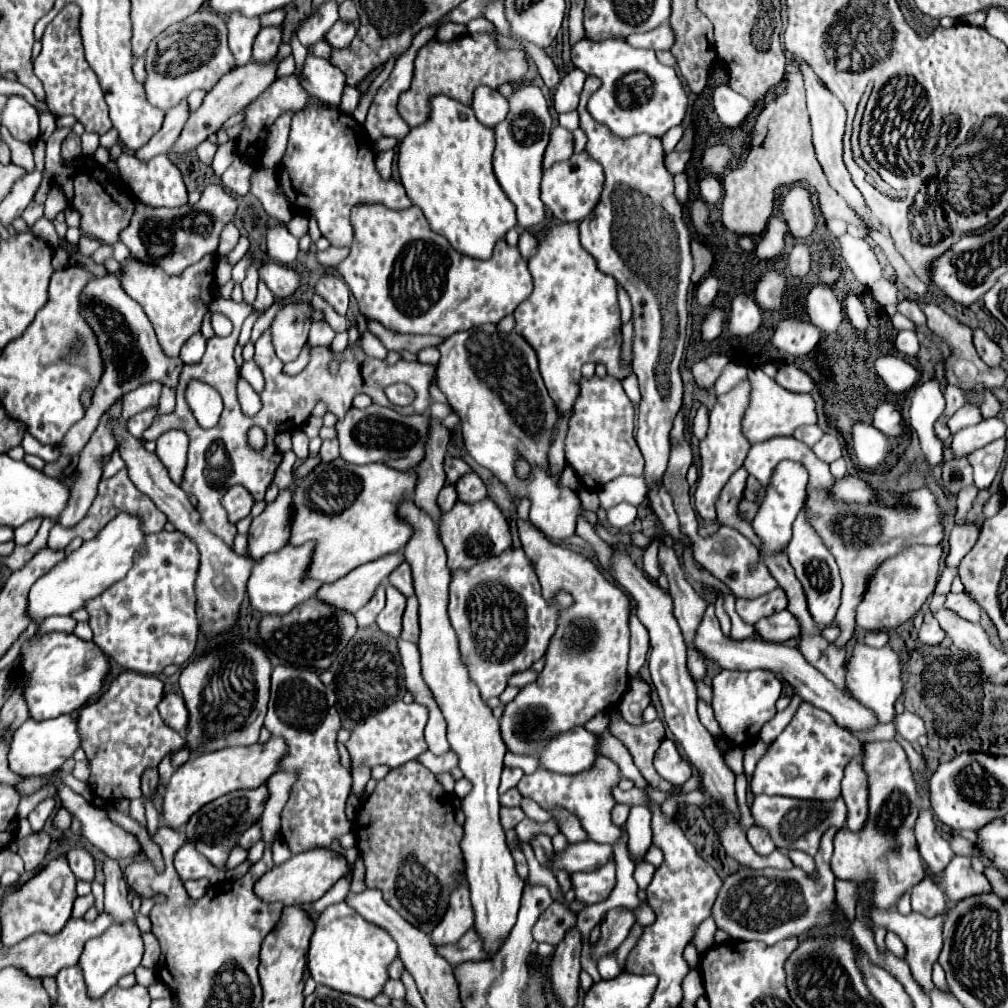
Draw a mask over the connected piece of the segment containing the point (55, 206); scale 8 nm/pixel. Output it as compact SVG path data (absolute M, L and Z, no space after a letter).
M53 187L49 191L49 195L47 195L47 201L45 201L45 217L47 219L55 219L55 215L65 211L65 207L67 207L67 199L65 199L63 191Z

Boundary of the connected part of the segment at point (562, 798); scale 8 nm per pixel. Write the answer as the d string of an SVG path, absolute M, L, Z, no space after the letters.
M597 757L595 767L581 771L581 773L575 773L575 775L553 773L543 767L537 767L535 773L523 775L517 789L523 797L533 799L535 803L539 803L547 811L563 807L565 811L579 817L579 823L587 831L587 837L591 841L613 845L621 837L621 829L617 825L613 825L611 819L611 810L616 804L613 795L611 795L611 789L619 783L619 775L621 775L621 771L619 771L617 763L613 763L607 757Z

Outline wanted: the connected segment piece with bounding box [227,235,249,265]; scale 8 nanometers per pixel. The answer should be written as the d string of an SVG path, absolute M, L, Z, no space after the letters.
M243 235L243 237L239 239L237 247L235 247L235 249L233 249L233 251L227 255L229 263L231 263L231 265L235 265L235 263L237 263L237 261L239 261L239 259L241 259L241 257L247 253L247 251L249 251L249 239Z

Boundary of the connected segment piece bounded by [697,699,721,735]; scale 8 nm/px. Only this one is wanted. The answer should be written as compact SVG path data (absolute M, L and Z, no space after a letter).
M699 699L697 701L697 715L699 715L699 721L705 725L705 729L711 733L711 735L721 735L721 729L713 717L713 709L707 701Z

